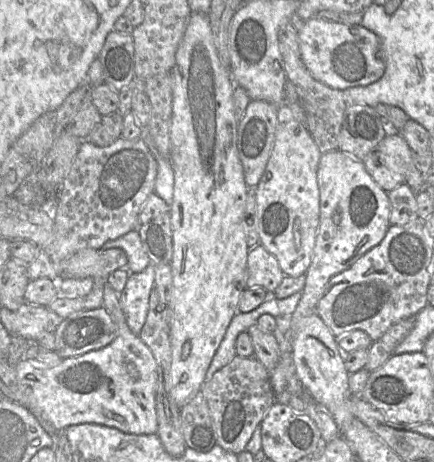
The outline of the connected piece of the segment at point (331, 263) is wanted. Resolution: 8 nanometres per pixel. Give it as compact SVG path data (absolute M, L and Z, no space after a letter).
M339 149L322 153L317 170L319 188L319 226L311 263L304 273L305 285L294 312L290 328L279 343L280 358L269 372L270 385L274 395L286 389L287 382L295 374L292 342L302 327L302 320L316 313L316 306L329 280L348 269L367 251L378 245L390 225L390 201L381 187L372 179L362 160Z

